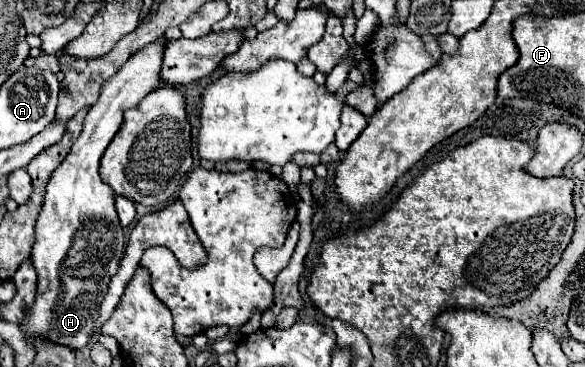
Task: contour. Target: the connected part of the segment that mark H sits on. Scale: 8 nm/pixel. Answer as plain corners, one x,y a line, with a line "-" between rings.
160,37
136,51
122,69
106,81
100,99
90,107
84,129
66,159
52,173
44,205
36,221
36,241
30,253
38,275
36,301
20,321
20,331
36,349
34,341
50,341
70,349
82,349
92,339
100,303
106,297
110,279
124,257
124,233
114,209
114,191
100,177
100,159
122,125
122,113
156,89
166,39

